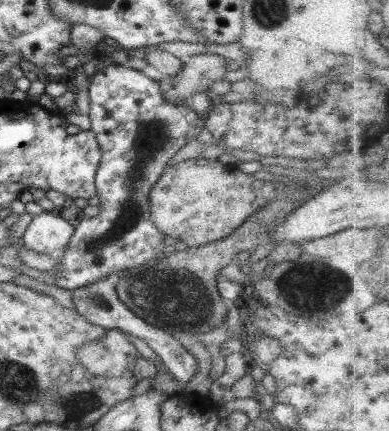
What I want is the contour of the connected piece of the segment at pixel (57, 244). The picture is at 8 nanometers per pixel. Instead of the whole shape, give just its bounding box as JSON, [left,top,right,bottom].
[21,212,74,258]

